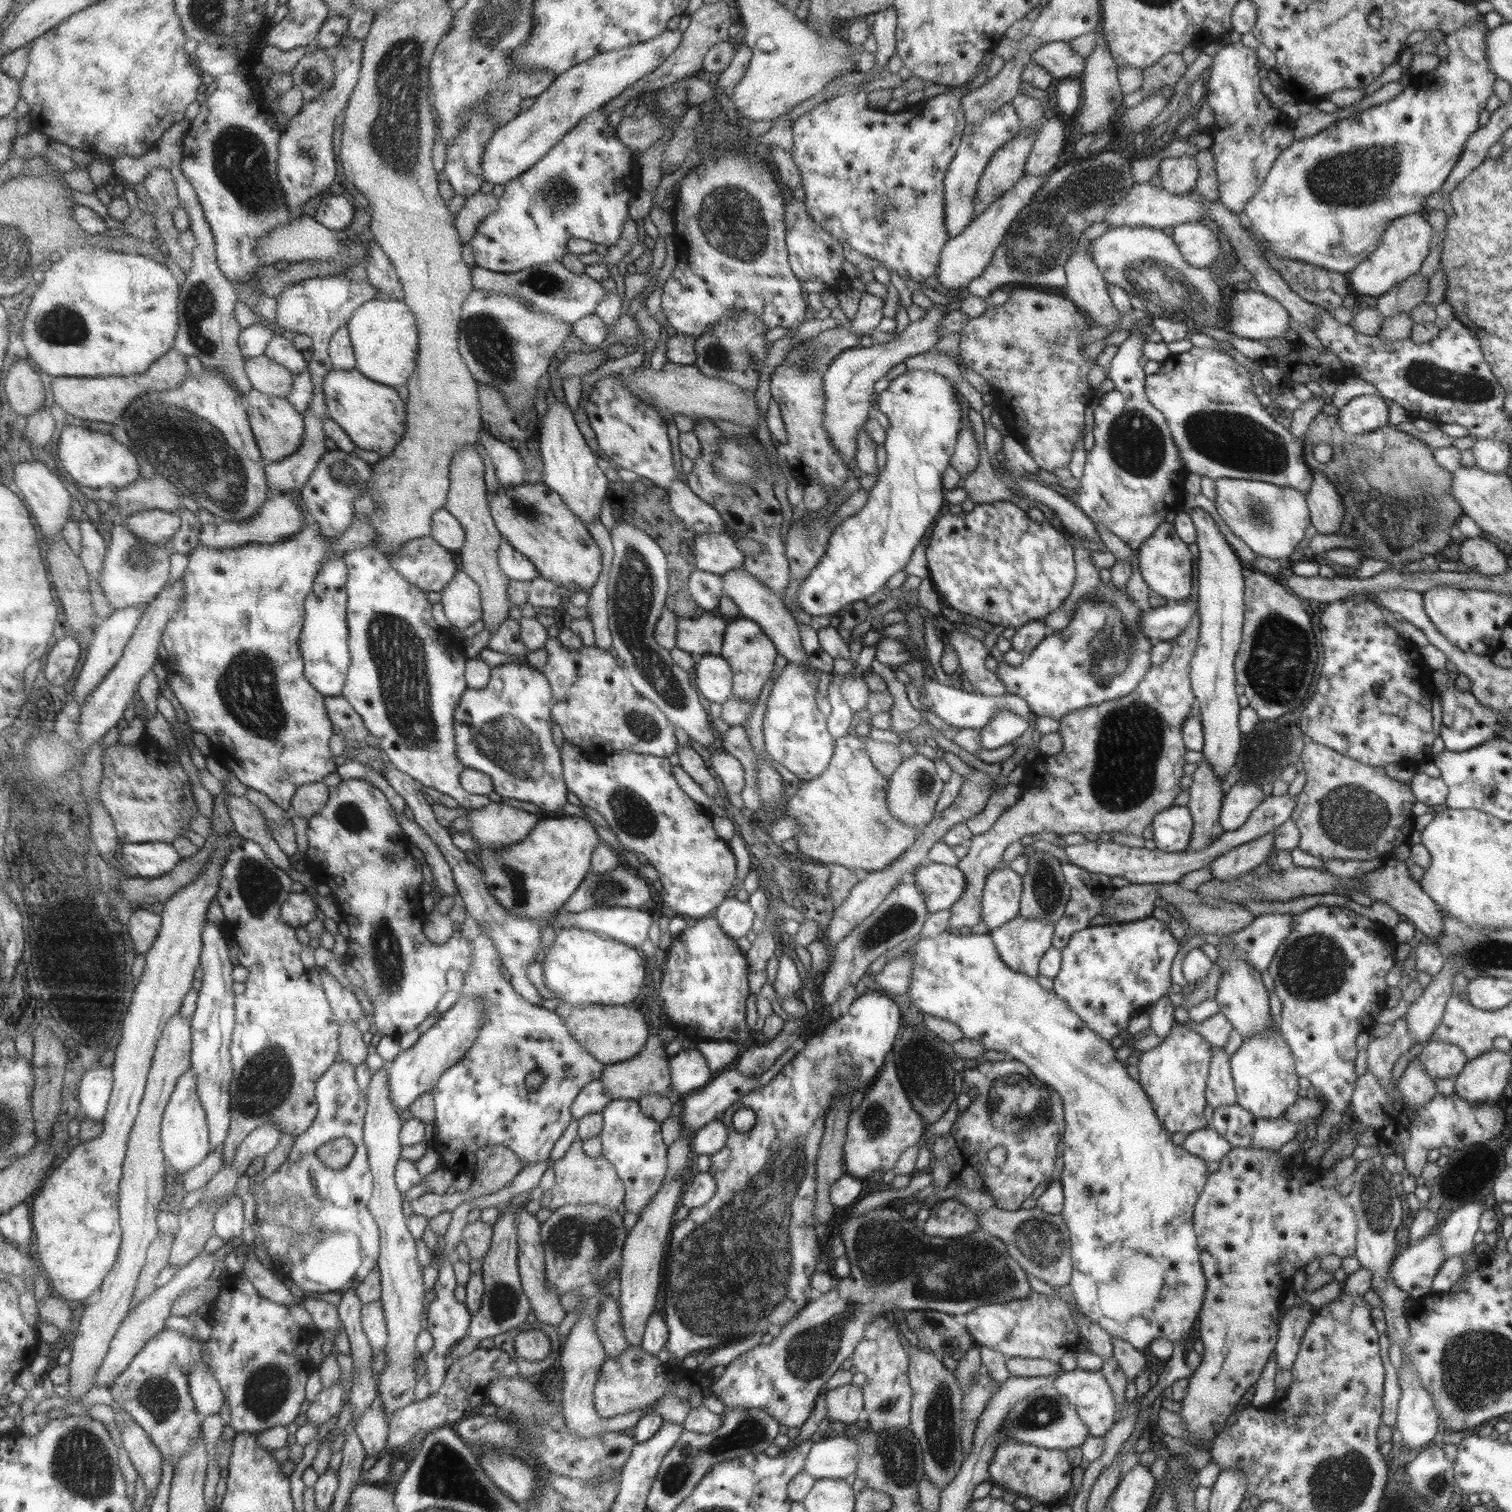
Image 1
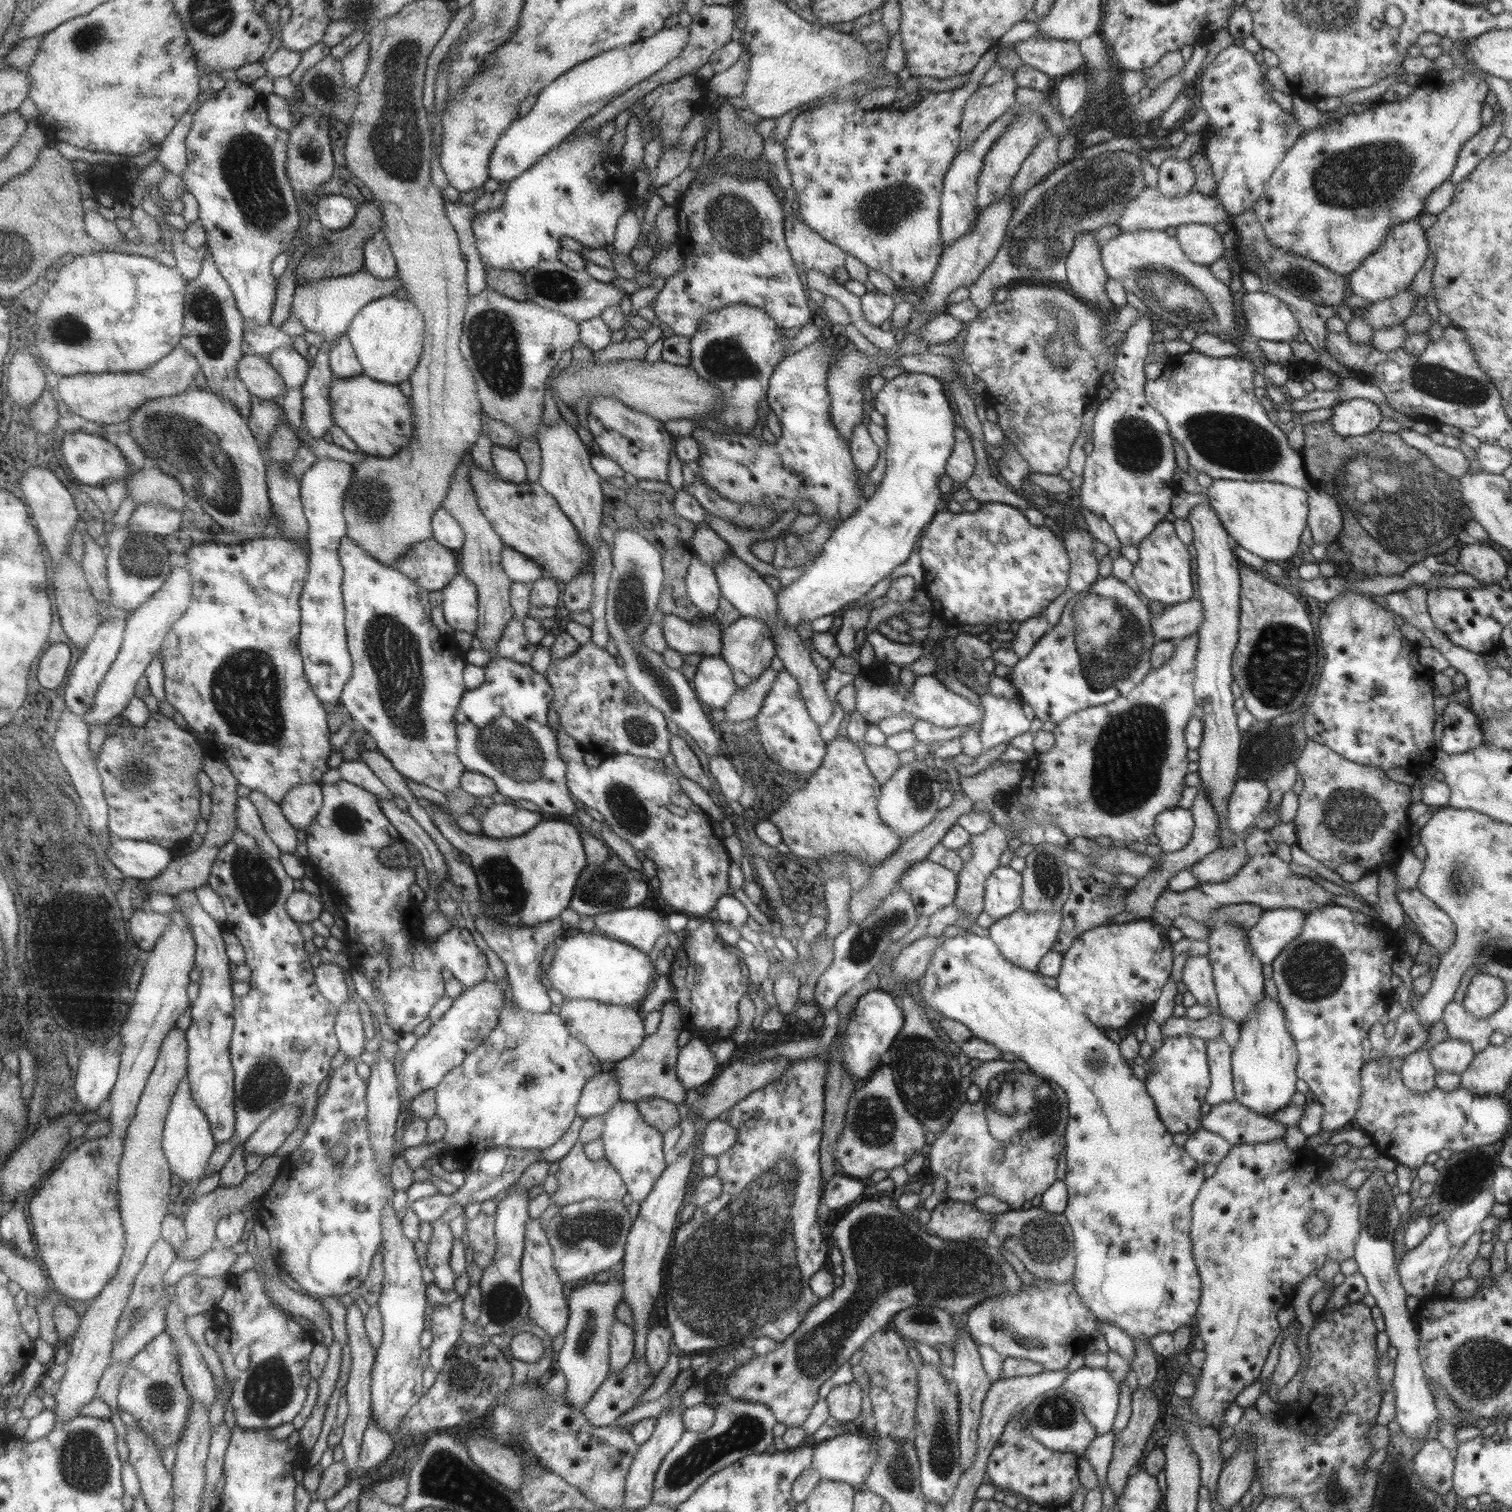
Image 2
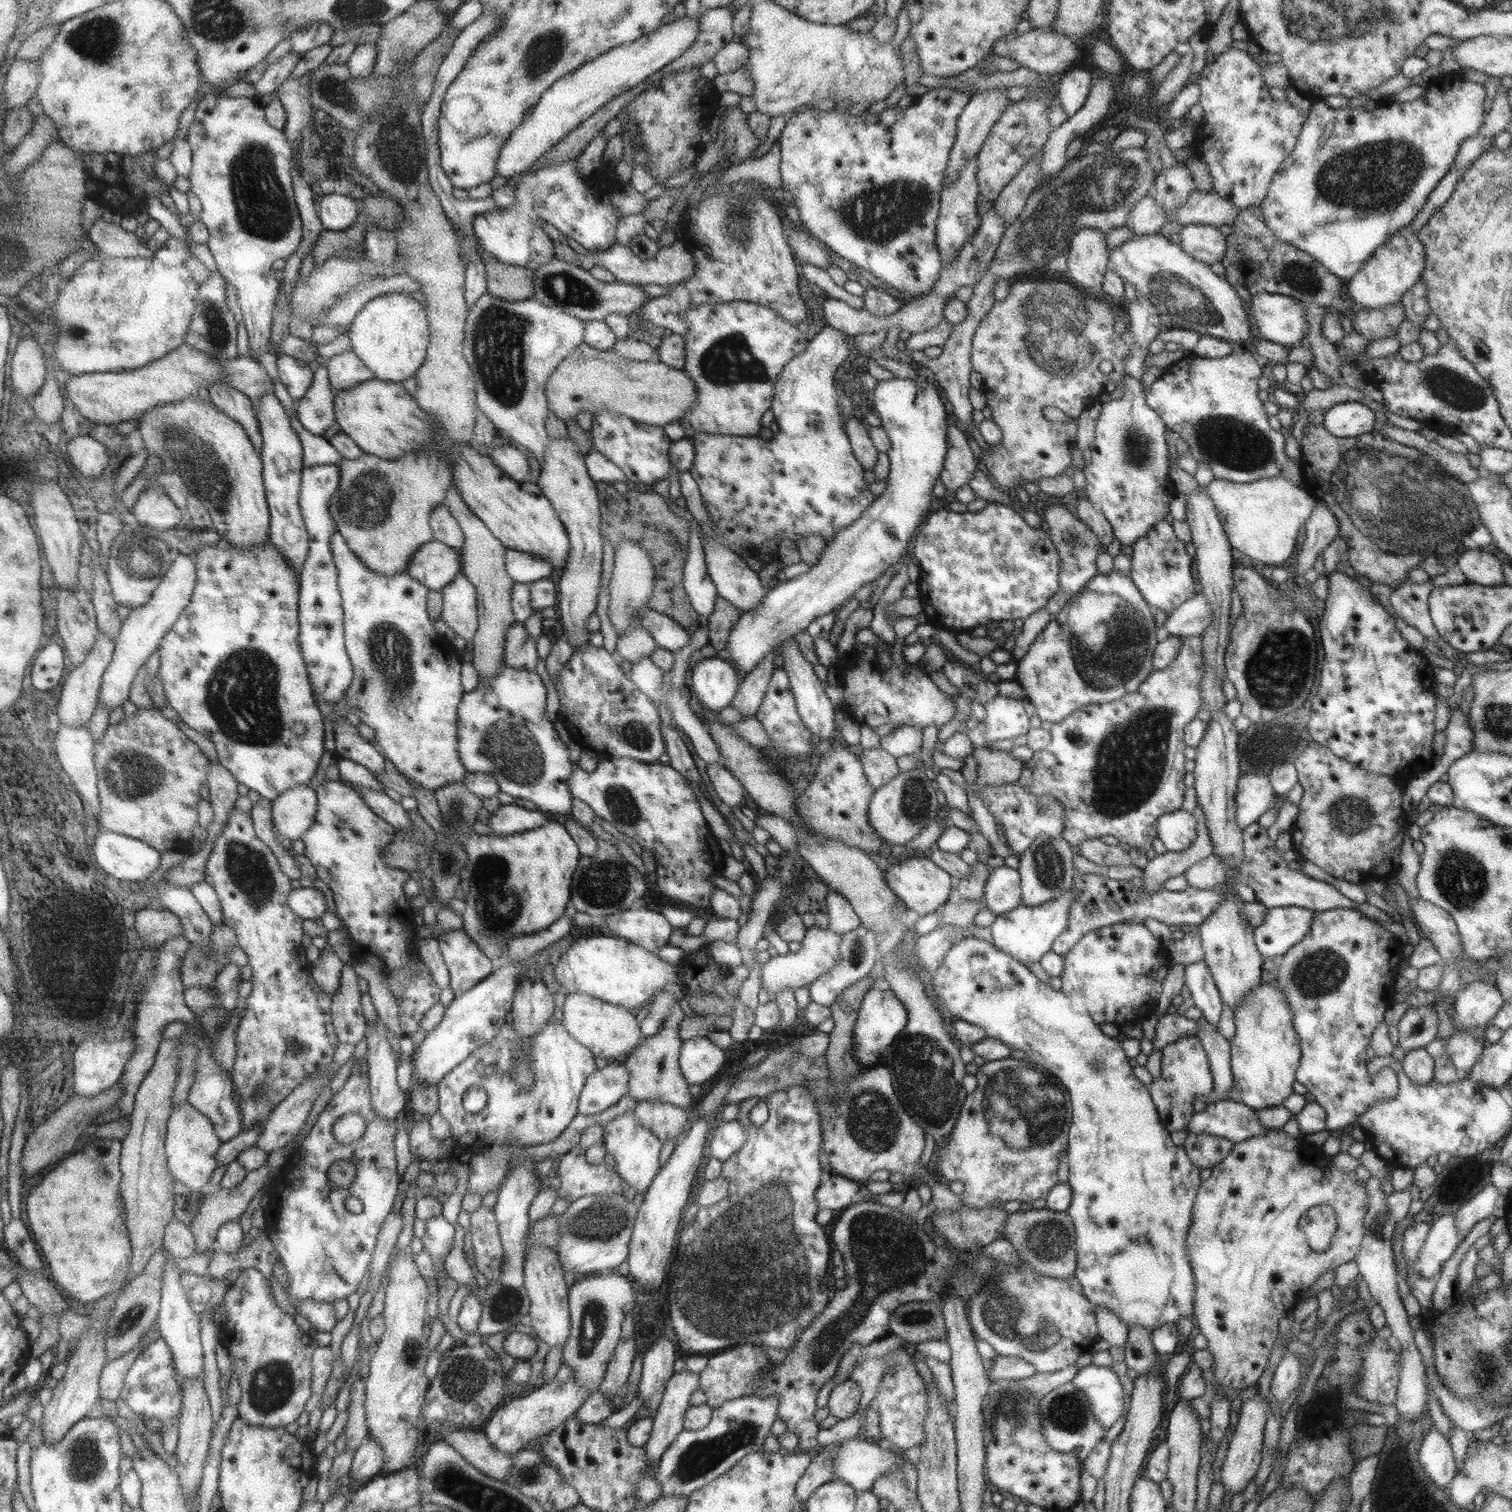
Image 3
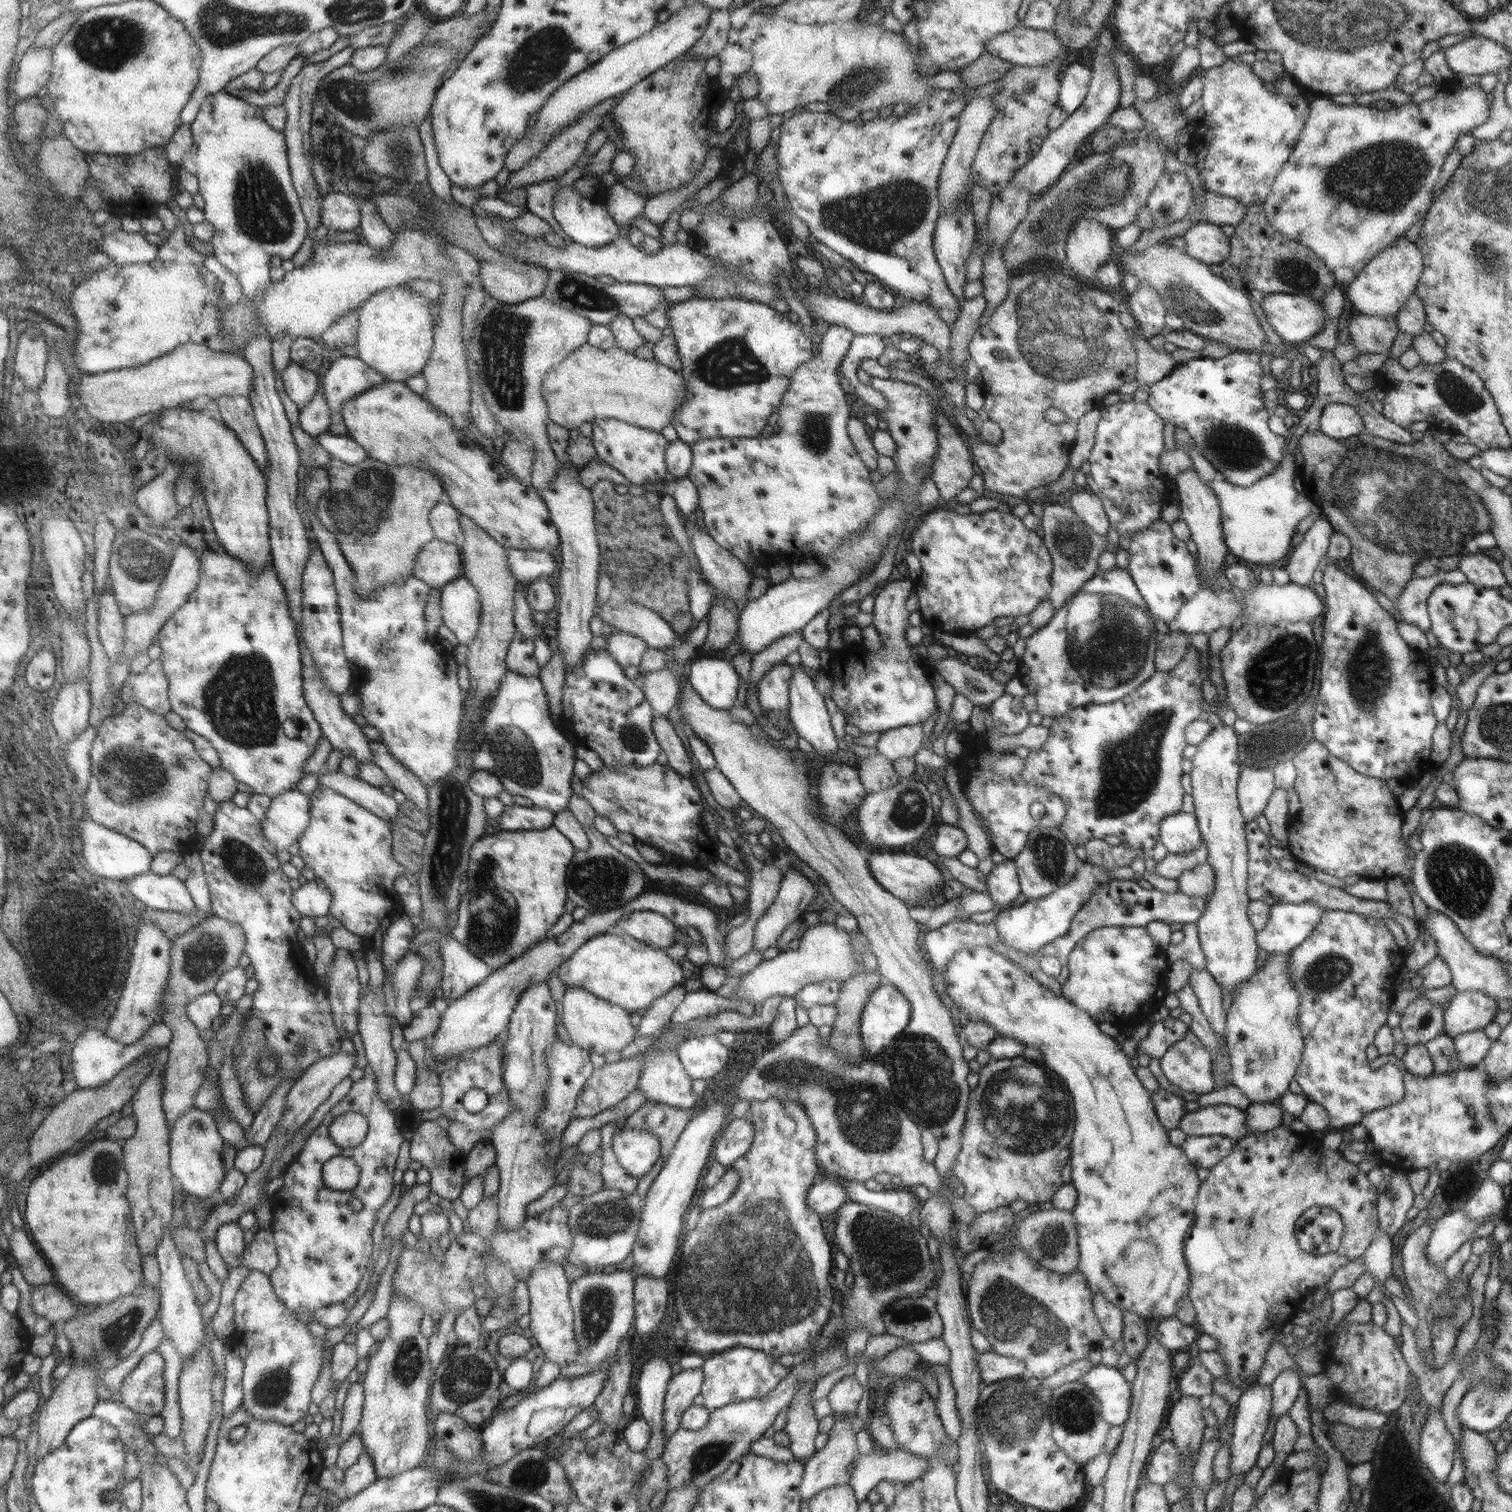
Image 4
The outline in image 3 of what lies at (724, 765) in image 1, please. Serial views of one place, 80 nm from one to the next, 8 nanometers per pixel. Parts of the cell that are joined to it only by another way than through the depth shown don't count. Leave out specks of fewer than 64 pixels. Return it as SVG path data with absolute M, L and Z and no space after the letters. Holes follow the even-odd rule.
M720 762L707 765L706 775L717 798L725 805L741 806L744 801L744 792L740 782Z

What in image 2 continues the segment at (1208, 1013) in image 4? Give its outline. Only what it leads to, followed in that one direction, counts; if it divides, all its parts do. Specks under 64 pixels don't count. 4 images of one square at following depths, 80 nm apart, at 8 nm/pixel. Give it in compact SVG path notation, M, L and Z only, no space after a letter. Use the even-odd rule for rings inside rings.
M1206 956L1187 957L1182 968L1181 981L1194 996L1197 1004L1206 1006L1211 1014L1218 1011L1218 1000L1212 981L1212 966Z

